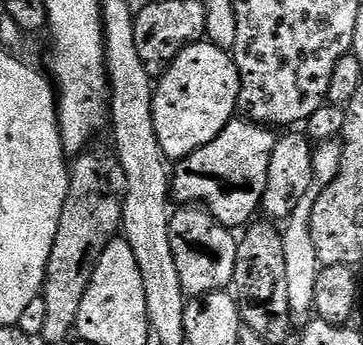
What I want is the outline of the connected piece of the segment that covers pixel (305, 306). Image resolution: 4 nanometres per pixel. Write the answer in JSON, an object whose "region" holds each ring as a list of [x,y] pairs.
{"region":[[[339,137],[330,138],[325,142],[315,143],[312,152],[312,183],[306,192],[306,196],[302,196],[302,200],[298,200],[298,204],[294,208],[294,212],[286,219],[282,226],[284,239],[282,240],[282,252],[286,252],[286,296],[288,297],[288,309],[293,315],[313,313],[312,305],[314,304],[314,284],[318,281],[318,276],[322,269],[318,256],[314,252],[314,242],[310,236],[310,216],[312,209],[316,203],[316,195],[321,189],[329,186],[336,179],[338,172],[342,168],[342,152],[344,151],[343,141]]]}

